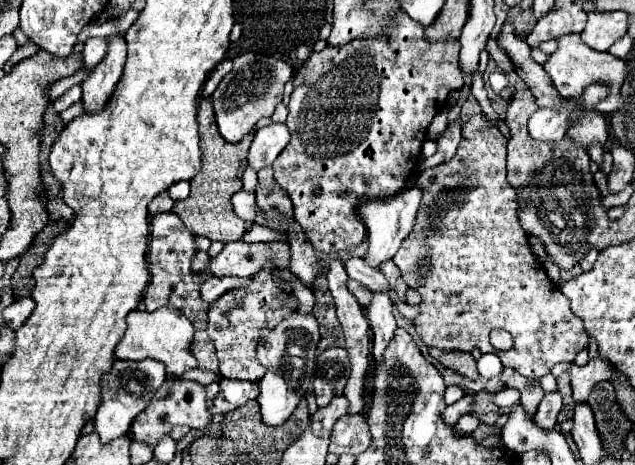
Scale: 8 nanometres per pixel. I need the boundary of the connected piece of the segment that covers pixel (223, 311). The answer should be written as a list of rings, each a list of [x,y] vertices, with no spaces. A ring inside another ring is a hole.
[[[267,264],[257,274],[251,276],[251,284],[245,288],[231,288],[219,300],[209,306],[209,324],[207,332],[215,344],[221,376],[235,380],[259,382],[265,376],[265,368],[257,360],[257,344],[261,340],[259,332],[271,330],[279,324],[279,320],[287,318],[293,310],[299,308],[299,300],[293,292],[285,292],[279,284],[281,280],[275,276],[277,266]]]

